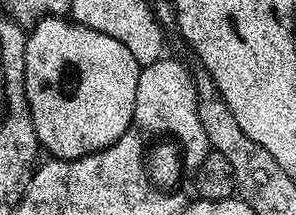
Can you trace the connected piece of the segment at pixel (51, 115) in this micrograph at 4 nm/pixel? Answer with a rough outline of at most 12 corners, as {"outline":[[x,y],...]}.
{"outline":[[65,16],[26,39],[39,146],[75,161],[131,132],[139,70]]}

